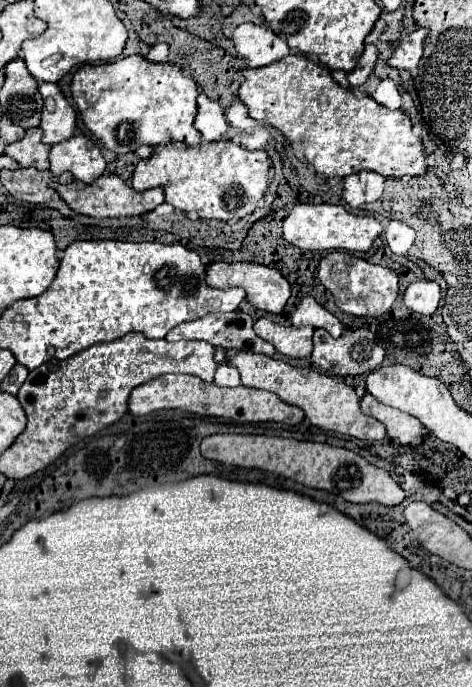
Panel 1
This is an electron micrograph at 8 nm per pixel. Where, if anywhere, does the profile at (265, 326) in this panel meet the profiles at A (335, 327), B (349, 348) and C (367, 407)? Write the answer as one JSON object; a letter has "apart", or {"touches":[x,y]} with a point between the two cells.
{"A":{"touches":[303,326]},"B":{"touches":[312,342]},"C":"apart"}

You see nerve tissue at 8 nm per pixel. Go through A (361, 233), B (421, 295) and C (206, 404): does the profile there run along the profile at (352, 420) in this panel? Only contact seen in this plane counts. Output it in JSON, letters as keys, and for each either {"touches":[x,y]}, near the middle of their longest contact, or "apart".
{"A":"apart","B":"apart","C":{"touches":[278,398]}}

